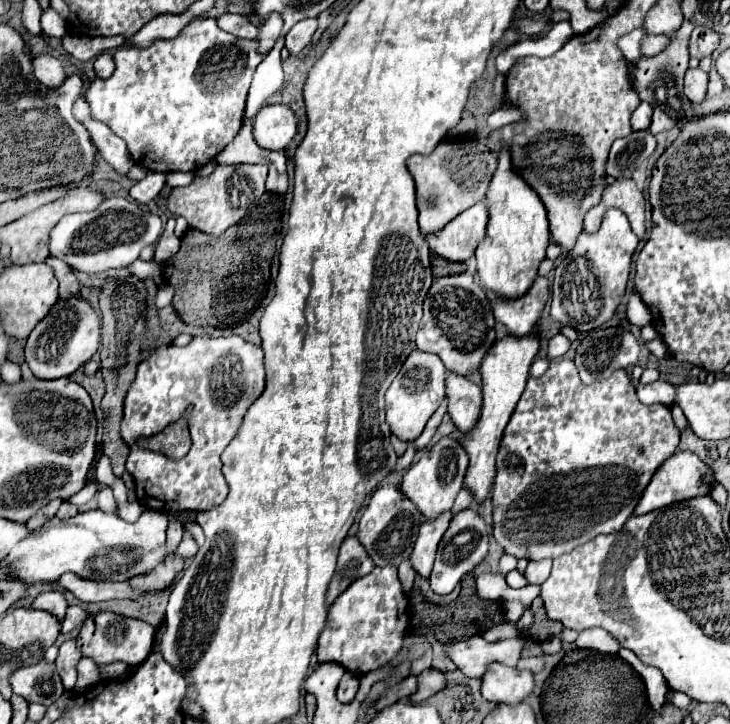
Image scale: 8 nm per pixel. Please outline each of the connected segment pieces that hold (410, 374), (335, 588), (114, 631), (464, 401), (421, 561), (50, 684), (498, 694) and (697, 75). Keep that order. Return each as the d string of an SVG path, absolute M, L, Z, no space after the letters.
M415 349L407 357L407 361L403 363L395 381L391 383L391 387L385 393L387 423L401 441L413 441L423 433L427 421L431 419L431 415L437 411L437 407L445 399L445 375L447 375L447 369L443 367L443 363L437 355Z
M347 537L341 543L339 555L337 555L337 569L335 575L327 587L327 595L325 595L325 603L331 605L355 579L367 575L373 569L373 561L369 559L369 555L365 553L365 549L361 547L357 537Z
M97 613L97 615L91 615L83 623L79 637L77 637L77 647L81 649L83 657L93 659L97 665L109 665L115 661L123 661L131 667L137 667L151 653L153 641L155 641L155 627L151 627L149 623L141 619L123 617L117 613Z
M449 373L447 375L447 413L461 433L475 427L481 411L481 389L469 379Z
M443 513L439 519L435 519L435 521L431 521L431 523L423 523L423 525L419 527L419 535L417 535L413 553L411 553L411 557L409 557L411 567L415 569L417 575L429 577L431 567L433 567L433 559L435 559L437 545L439 545L439 541L441 541L443 533L445 533L447 527L449 527L449 521L451 521L451 513Z
M45 659L35 665L19 667L17 671L13 671L11 689L15 695L21 695L25 701L41 703L45 707L49 707L65 691L55 665L47 663Z
M491 663L481 677L481 695L493 703L517 705L533 691L533 687L535 681L531 671L521 671L501 663Z
M689 69L685 75L685 95L691 103L701 103L707 93L709 77L703 69Z

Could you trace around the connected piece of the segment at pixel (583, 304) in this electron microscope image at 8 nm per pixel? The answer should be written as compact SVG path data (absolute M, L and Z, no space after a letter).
M609 209L603 215L601 229L593 235L583 233L577 239L575 249L557 263L551 301L553 319L575 327L579 333L593 331L605 321L609 321L617 305L621 303L621 297L625 295L631 257L637 243L639 239L637 235L633 235L623 211Z

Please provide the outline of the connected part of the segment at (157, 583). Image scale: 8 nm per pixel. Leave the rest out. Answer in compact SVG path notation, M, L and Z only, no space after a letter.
M171 553L167 555L167 559L163 559L163 563L155 571L149 571L147 575L131 577L131 585L135 589L145 589L145 591L165 589L183 569L185 569L185 561L179 555Z

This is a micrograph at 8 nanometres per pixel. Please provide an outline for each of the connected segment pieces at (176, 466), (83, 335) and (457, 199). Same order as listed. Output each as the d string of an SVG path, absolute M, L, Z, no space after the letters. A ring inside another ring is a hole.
M197 335L191 339L189 345L163 345L157 347L147 359L137 365L135 381L131 383L125 395L125 409L121 419L121 437L131 447L129 457L125 461L125 469L135 479L135 493L143 507L175 513L175 511L207 511L221 505L227 497L227 481L221 473L221 453L235 437L245 411L253 405L253 401L265 389L265 369L263 369L263 349L245 341L239 335L229 337L209 337ZM215 359L217 359L217 387L213 387L215 379ZM187 413L187 427L191 433L191 453L183 459L173 461L167 459L163 453L153 453L149 449L141 449L137 445L139 437L147 439L161 433L167 425L175 423Z
M85 299L57 301L45 319L37 323L25 345L25 361L39 379L59 379L73 375L99 349L99 317Z
M463 137L441 141L431 155L413 155L407 159L407 169L413 175L417 187L419 229L423 235L431 235L443 229L459 213L485 199L489 181L497 167L497 153L499 149L491 147L485 141L479 143L475 137Z

